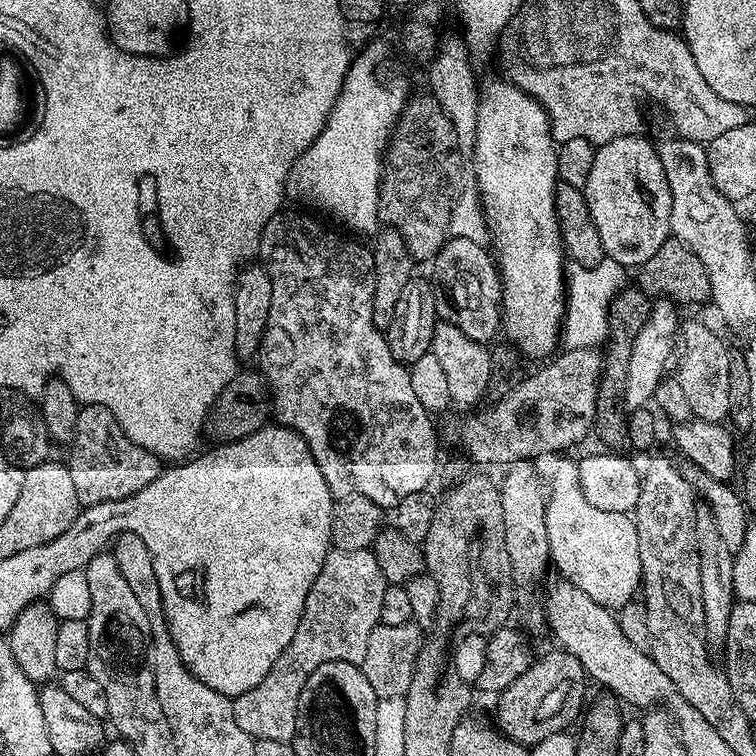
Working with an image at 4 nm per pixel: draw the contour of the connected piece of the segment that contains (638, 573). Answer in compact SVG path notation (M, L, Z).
M560 458L557 460L560 460L556 464L556 469L552 472L552 480L550 476L550 483L547 485L546 488L546 503L544 505L544 521L546 522L546 534L548 535L548 541L550 542L550 552L552 554L551 561L554 563L554 568L557 568L558 571L560 571L559 575L563 577L563 579L569 580L571 584L574 586L578 586L578 590L582 590L582 594L586 594L590 598L594 598L594 602L598 602L603 608L610 608L613 610L619 610L627 606L631 600L637 599L638 593L641 591L642 588L642 581L644 578L644 575L642 574L642 554L639 553L639 544L638 544L638 530L635 528L635 522L633 520L633 517L629 515L627 512L607 512L606 510L598 510L594 506L590 506L590 502L586 502L586 494L582 490L582 486L580 485L580 469L578 467L577 461L574 459L572 460L564 460L568 458Z

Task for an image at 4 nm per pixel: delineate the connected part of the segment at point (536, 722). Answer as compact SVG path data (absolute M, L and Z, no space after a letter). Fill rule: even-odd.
M563 650L548 652L544 657L533 659L532 665L513 682L507 695L504 696L503 707L496 709L498 728L509 740L531 746L542 742L542 738L550 738L550 734L558 734L571 729L581 719L584 704L584 680L586 673L582 662L574 658L574 654Z

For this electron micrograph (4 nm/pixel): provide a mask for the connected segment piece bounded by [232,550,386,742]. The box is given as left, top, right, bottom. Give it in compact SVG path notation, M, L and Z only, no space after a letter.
M329 551L322 570L318 570L314 578L314 586L310 586L310 594L306 594L304 613L298 622L298 630L294 630L294 638L290 638L290 646L278 654L278 662L270 666L270 674L266 674L254 690L246 690L246 694L232 700L234 722L238 722L238 727L246 730L253 741L291 741L296 732L298 698L302 698L310 674L326 662L345 660L363 665L370 634L380 623L385 587L386 581L375 552Z

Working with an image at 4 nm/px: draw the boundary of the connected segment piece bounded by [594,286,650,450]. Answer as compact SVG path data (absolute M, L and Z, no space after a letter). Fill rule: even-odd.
M628 286L616 295L612 308L608 312L610 331L606 341L606 351L603 353L604 369L600 375L600 390L596 399L595 435L600 435L600 440L605 449L620 450L628 444L628 417L630 410L624 405L626 398L626 374L630 371L630 354L634 342L648 317L650 297L648 293L641 292L639 287Z

